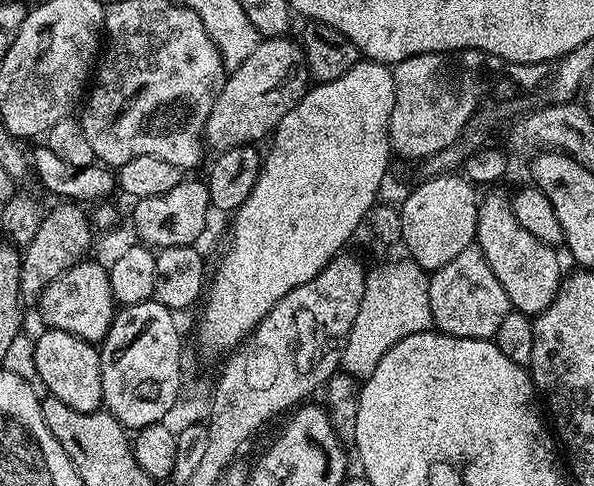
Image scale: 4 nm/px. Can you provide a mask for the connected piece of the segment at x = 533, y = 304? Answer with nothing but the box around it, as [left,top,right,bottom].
[475,191,561,317]

